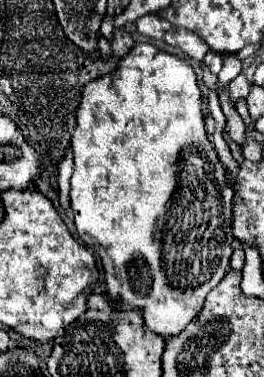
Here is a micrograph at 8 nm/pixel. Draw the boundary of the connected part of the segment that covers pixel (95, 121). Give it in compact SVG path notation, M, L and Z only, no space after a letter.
M136 44L118 64L118 70L106 74L94 82L88 82L82 90L82 102L76 114L76 130L72 134L72 152L74 152L74 172L70 178L70 204L74 212L76 230L86 246L90 246L104 268L104 282L106 282L106 298L114 310L140 310L144 324L160 334L160 336L176 336L180 334L190 320L194 320L202 306L206 294L228 274L230 270L230 254L232 254L232 188L224 182L224 168L218 162L218 154L212 142L206 136L204 116L202 116L202 98L200 88L196 84L196 74L192 66L176 56L160 52L152 44Z

